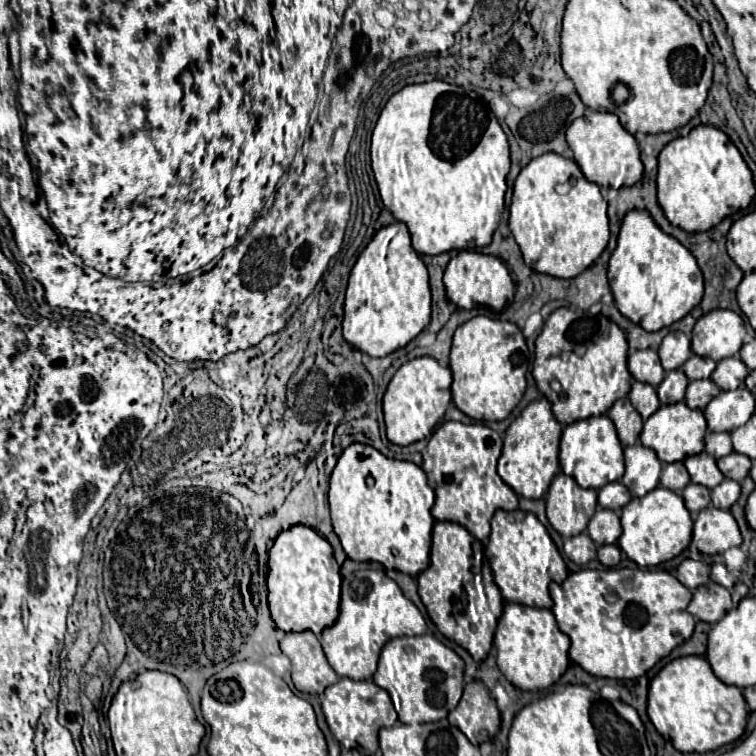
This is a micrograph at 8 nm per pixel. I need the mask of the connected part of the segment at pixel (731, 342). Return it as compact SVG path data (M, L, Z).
M710 311L700 317L692 331L692 349L700 357L720 361L740 351L746 335L744 319L734 311Z

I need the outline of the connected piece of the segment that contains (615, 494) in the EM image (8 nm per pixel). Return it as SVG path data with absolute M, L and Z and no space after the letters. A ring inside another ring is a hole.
M620 481L608 483L608 485L598 489L598 505L604 509L612 509L616 513L620 513L622 507L626 503L630 503L630 499L632 499L630 491Z

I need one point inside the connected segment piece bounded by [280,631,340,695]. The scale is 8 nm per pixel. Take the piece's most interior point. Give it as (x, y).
(311, 673)

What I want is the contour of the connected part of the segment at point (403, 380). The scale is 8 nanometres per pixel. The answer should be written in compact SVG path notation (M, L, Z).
M418 357L404 363L394 373L384 393L384 421L388 439L396 445L410 445L414 441L430 437L452 399L450 385L452 385L450 369L442 367L432 357Z

